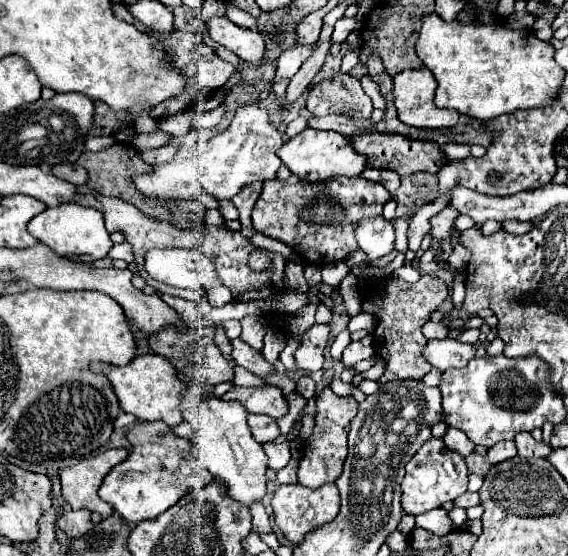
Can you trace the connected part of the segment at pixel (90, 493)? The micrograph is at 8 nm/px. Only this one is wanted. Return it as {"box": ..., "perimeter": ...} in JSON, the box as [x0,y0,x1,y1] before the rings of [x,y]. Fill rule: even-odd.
{"box":[60,448,128,518],"perimeter":[[[114,448],[100,452],[96,456],[82,458],[76,466],[62,468],[60,470],[60,482],[62,482],[62,496],[64,500],[76,510],[86,508],[90,512],[98,512],[102,518],[112,514],[112,506],[100,500],[98,488],[104,480],[104,476],[110,472],[112,466],[120,464],[128,458],[128,450]]]}

